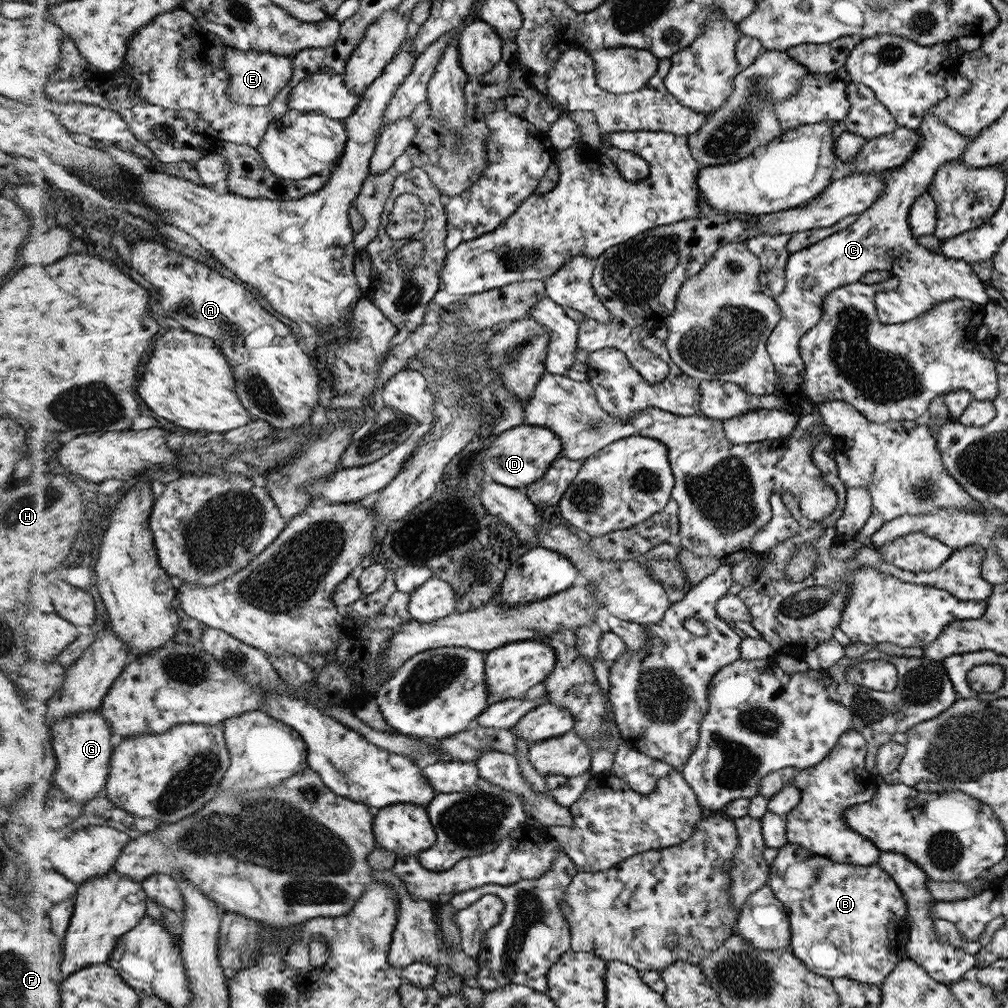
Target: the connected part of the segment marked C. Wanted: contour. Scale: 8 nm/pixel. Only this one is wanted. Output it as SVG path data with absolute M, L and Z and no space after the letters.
M931 109L925 112L918 129L921 139L917 149L903 165L895 167L894 170L884 172L885 186L887 187L870 208L861 212L849 227L831 234L823 241L812 244L812 246L804 250L790 253L784 272L786 278L784 291L774 298L774 302L778 303L781 310L781 322L778 323L773 333L769 335L768 340L769 358L773 361L775 369L781 374L774 394L783 400L783 408L780 410L758 408L726 420L724 422L724 431L730 438L730 442L750 444L765 440L788 438L797 425L799 412L801 411L799 410L800 402L810 402L810 399L804 393L804 385L806 384L805 362L801 360L800 340L824 318L826 297L838 288L861 281L869 271L886 270L890 272L892 277L896 277L899 280L899 286L894 291L883 291L882 294L877 294L876 296L877 316L884 325L898 325L912 321L914 318L924 315L933 306L954 300L954 298L970 300L970 302L978 303L979 305L989 304L985 283L973 272L970 263L955 260L954 258L946 258L946 256L938 255L926 249L926 247L915 241L912 227L909 225L909 212L912 210L913 202L922 193L927 192L938 167L941 167L945 162L956 161L959 156L965 153L972 138L947 125L947 122L937 117Z

